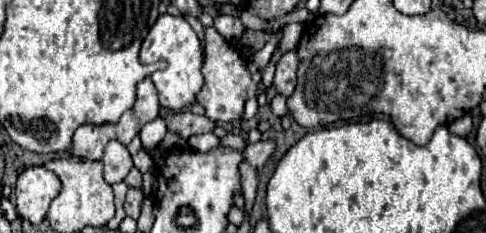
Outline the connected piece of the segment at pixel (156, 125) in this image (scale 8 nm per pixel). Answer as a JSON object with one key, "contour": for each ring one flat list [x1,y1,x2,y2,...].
{"contour":[[155,118,151,120,149,124,145,124,139,132,141,136,141,142,143,142,143,148,145,150,151,150,151,148,157,148,159,142,165,138,167,134,167,128,165,128,165,122,161,118]]}

